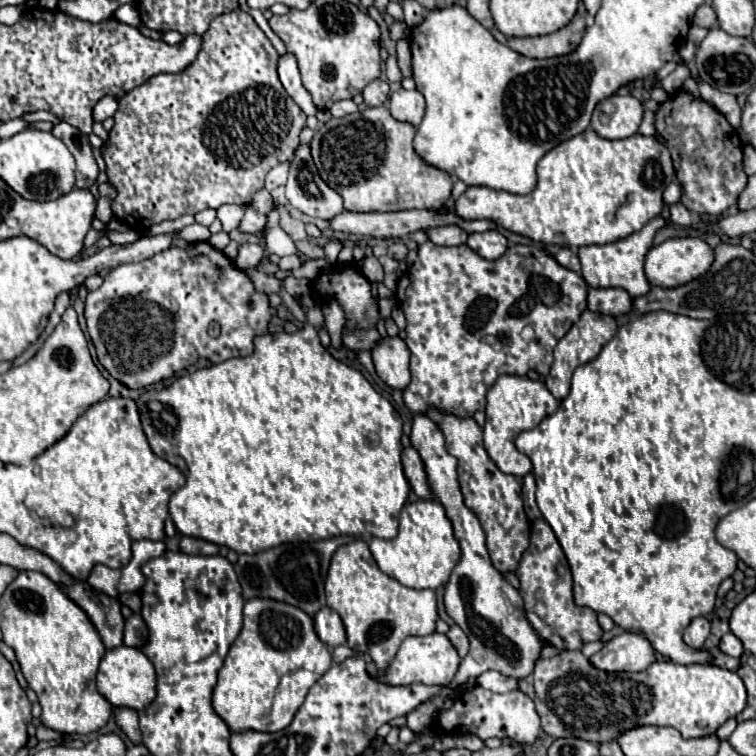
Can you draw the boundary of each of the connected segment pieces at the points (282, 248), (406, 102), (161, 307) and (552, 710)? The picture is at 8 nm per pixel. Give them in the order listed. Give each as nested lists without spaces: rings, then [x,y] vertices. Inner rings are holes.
[[[274,199],[276,208],[269,214],[268,222],[268,234],[266,234],[266,246],[268,246],[268,252],[272,254],[278,254],[278,256],[288,256],[288,254],[298,254],[302,264],[306,262],[306,256],[302,252],[298,252],[298,248],[294,246],[292,238],[280,228],[279,225],[279,212],[278,212],[278,202]]]
[[[404,90],[390,94],[390,114],[400,122],[410,122],[412,126],[418,126],[424,118],[424,96],[418,90]]]
[[[196,242],[186,250],[170,248],[150,260],[112,268],[104,276],[102,286],[88,292],[84,316],[100,364],[124,386],[146,388],[158,380],[172,378],[176,372],[198,362],[198,358],[210,358],[210,362],[218,364],[234,356],[252,354],[252,340],[268,330],[274,310],[268,306],[268,296],[258,294],[250,278],[238,270],[232,260],[208,242]],[[210,322],[220,324],[218,336],[208,334]]]
[[[562,650],[558,656],[542,658],[534,668],[534,704],[542,718],[542,730],[552,738],[580,738],[594,744],[618,740],[618,736],[630,728],[638,726],[672,726],[684,738],[700,738],[714,734],[728,718],[740,714],[746,706],[746,688],[736,672],[730,672],[712,664],[692,664],[680,666],[674,662],[654,662],[648,670],[628,674],[616,672],[608,674],[590,664],[590,660],[580,652]]]

